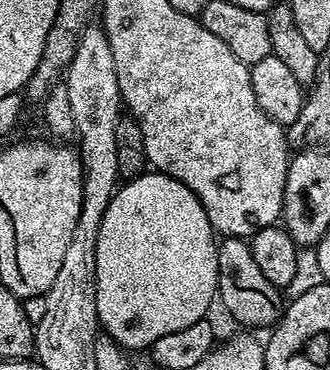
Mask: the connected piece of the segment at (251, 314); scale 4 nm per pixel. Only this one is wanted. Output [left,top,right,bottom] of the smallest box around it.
[218,237,284,331]

